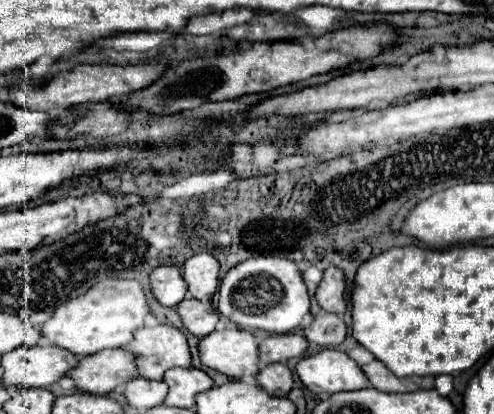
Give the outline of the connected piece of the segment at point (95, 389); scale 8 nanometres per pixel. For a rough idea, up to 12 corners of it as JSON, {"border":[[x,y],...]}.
{"border":[[124,349],[82,357],[66,375],[76,389],[106,395],[138,377]]}

